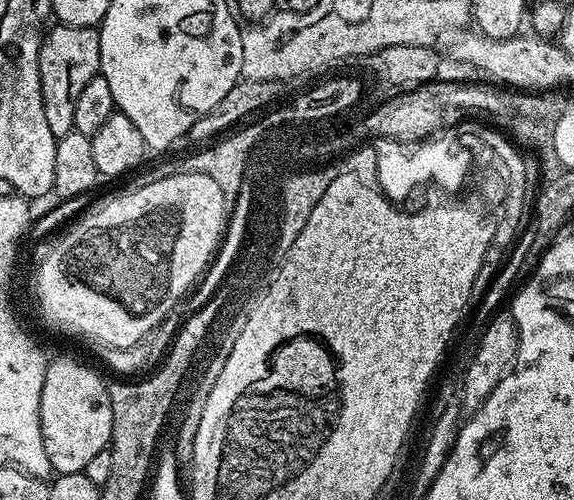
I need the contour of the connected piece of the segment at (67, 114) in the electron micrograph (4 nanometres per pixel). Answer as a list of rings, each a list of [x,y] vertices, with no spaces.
[[[56,24],[43,35],[40,44],[40,91],[46,112],[46,124],[59,140],[72,131],[74,104],[82,96],[82,88],[100,73],[100,36],[91,26]]]

